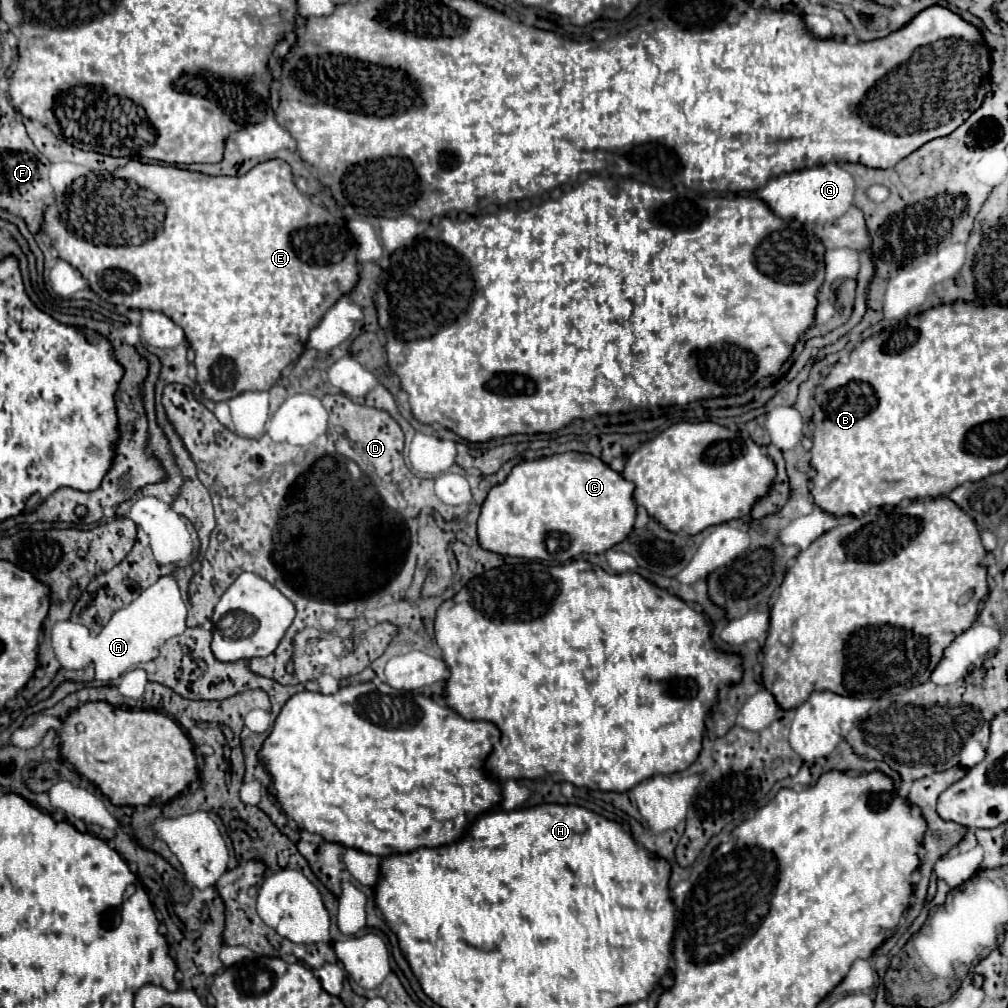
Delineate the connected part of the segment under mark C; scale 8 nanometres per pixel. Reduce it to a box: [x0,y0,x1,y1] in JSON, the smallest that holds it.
[479,453,637,563]

